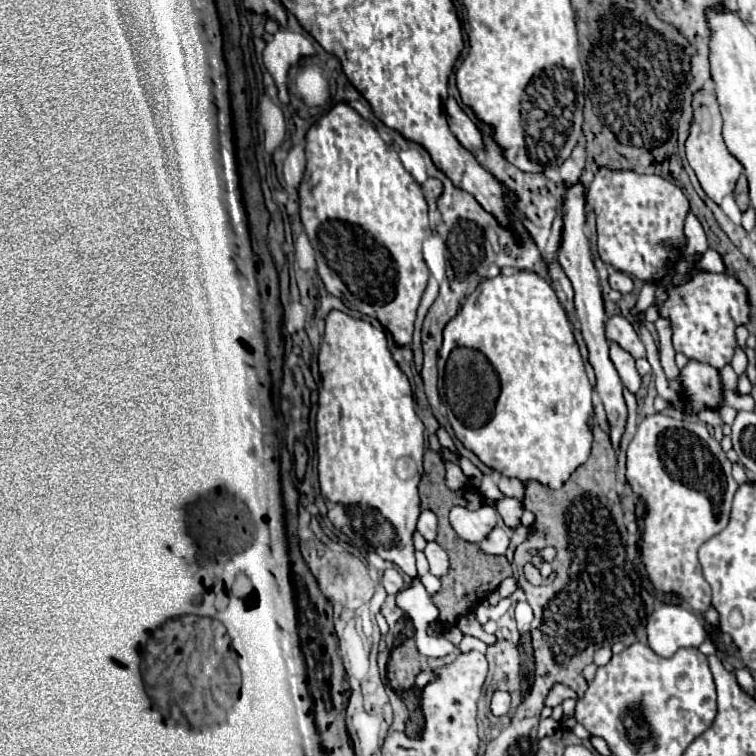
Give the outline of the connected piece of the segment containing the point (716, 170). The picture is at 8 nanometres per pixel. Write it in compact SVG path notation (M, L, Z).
M706 89L696 93L694 97L694 123L690 127L690 137L686 141L686 157L690 167L694 169L704 193L714 201L722 203L722 199L730 193L734 193L736 181L742 173L742 167L732 155L728 155L728 149L722 139L722 117L718 109L718 101L714 95L710 95Z

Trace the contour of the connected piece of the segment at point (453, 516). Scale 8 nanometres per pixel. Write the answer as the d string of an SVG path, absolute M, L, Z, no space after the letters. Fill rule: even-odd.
M482 505L476 511L470 511L466 507L452 507L450 509L450 525L456 531L456 535L470 543L480 543L498 521L498 513L490 505Z

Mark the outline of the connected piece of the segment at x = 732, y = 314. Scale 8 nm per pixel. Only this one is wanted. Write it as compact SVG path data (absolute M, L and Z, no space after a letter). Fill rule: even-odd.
M686 243L678 247L676 263L666 265L666 275L654 283L654 287L666 287L668 299L658 307L660 317L670 321L672 327L672 343L674 349L684 353L690 361L712 365L714 369L722 369L732 363L736 349L736 327L748 325L750 321L750 305L748 305L748 289L728 273L708 273L700 269L690 269L690 279L682 285L672 285L672 277L682 259L686 259Z

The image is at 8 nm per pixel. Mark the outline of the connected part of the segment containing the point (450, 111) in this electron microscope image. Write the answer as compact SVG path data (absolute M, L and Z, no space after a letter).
M448 97L446 101L446 117L448 117L448 125L450 131L456 135L456 139L466 147L466 149L482 149L482 135L474 123L474 119L470 119L466 115L466 111L456 103L454 97Z

